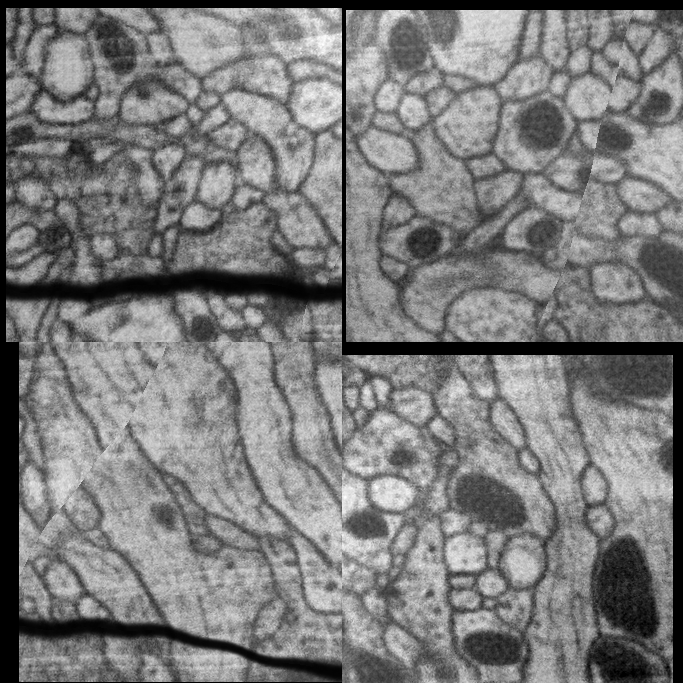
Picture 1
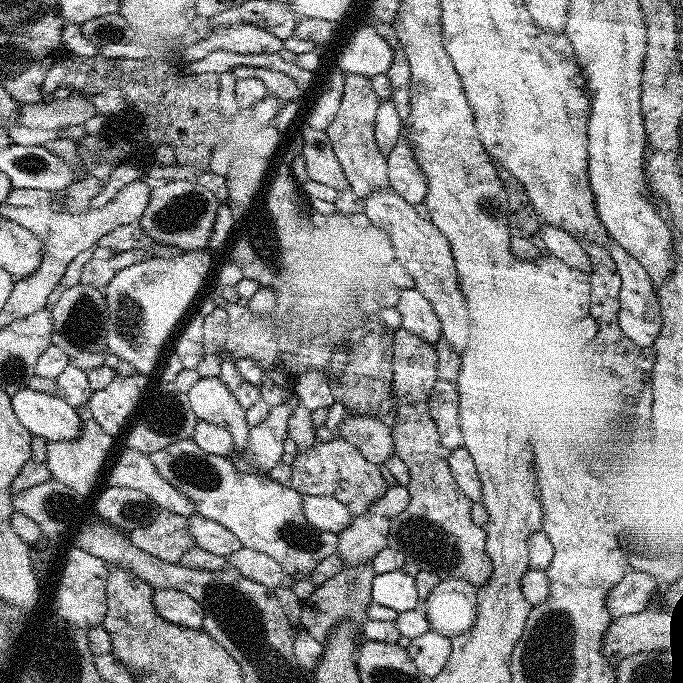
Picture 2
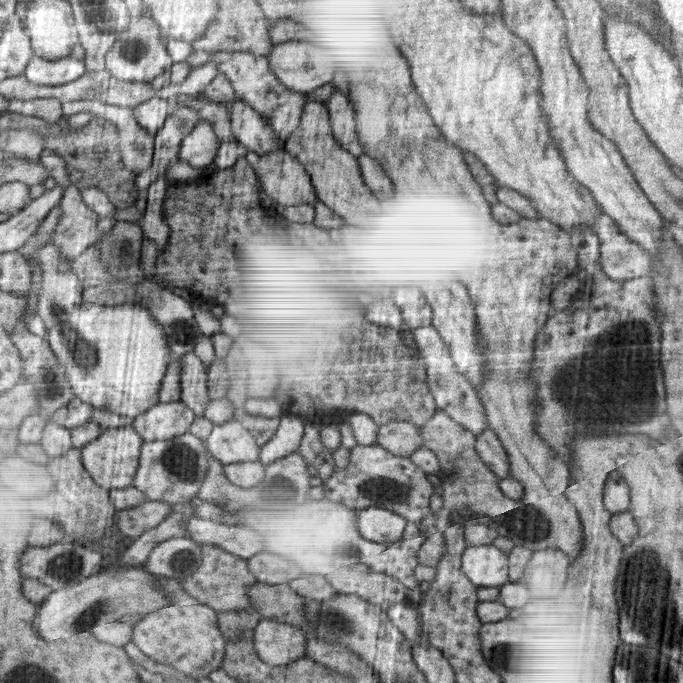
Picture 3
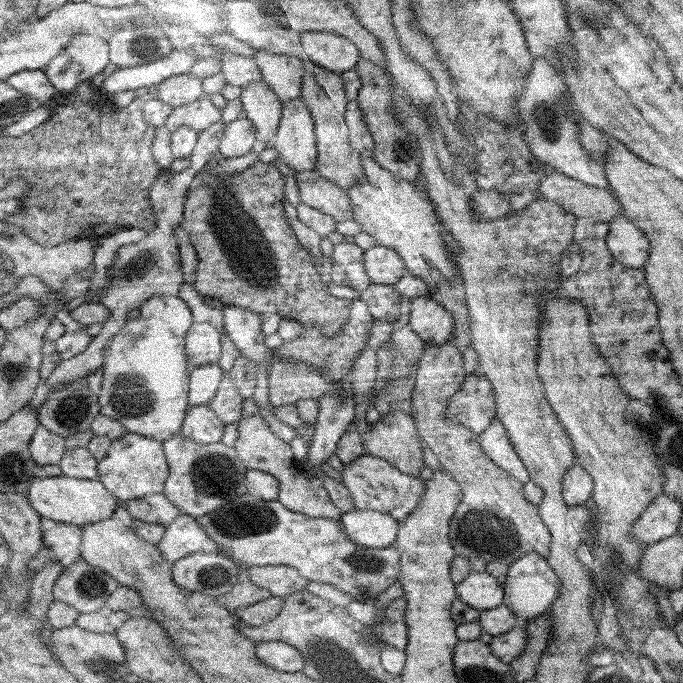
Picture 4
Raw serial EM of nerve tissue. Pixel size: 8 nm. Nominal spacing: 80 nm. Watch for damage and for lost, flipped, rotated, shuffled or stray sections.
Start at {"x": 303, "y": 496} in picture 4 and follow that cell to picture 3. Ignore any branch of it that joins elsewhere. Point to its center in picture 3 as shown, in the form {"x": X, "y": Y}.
{"x": 229, "y": 442}

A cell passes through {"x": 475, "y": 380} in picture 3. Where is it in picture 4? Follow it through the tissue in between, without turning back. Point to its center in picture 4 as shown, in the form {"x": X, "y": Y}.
{"x": 407, "y": 212}

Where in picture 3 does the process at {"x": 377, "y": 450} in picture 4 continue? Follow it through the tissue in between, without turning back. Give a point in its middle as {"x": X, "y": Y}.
{"x": 404, "y": 439}

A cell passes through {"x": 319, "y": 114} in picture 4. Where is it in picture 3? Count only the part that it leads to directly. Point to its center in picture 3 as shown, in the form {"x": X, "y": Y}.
{"x": 337, "y": 177}

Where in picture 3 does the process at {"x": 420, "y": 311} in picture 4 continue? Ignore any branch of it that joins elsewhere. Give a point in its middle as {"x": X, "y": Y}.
{"x": 416, "y": 312}

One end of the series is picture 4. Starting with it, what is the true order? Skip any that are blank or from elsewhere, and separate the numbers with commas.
4, 2, 1, 3

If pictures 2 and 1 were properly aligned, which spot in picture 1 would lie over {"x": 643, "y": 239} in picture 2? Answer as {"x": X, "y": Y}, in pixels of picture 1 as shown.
{"x": 308, "y": 511}

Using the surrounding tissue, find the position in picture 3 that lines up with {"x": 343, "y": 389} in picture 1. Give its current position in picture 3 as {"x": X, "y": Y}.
{"x": 323, "y": 425}

